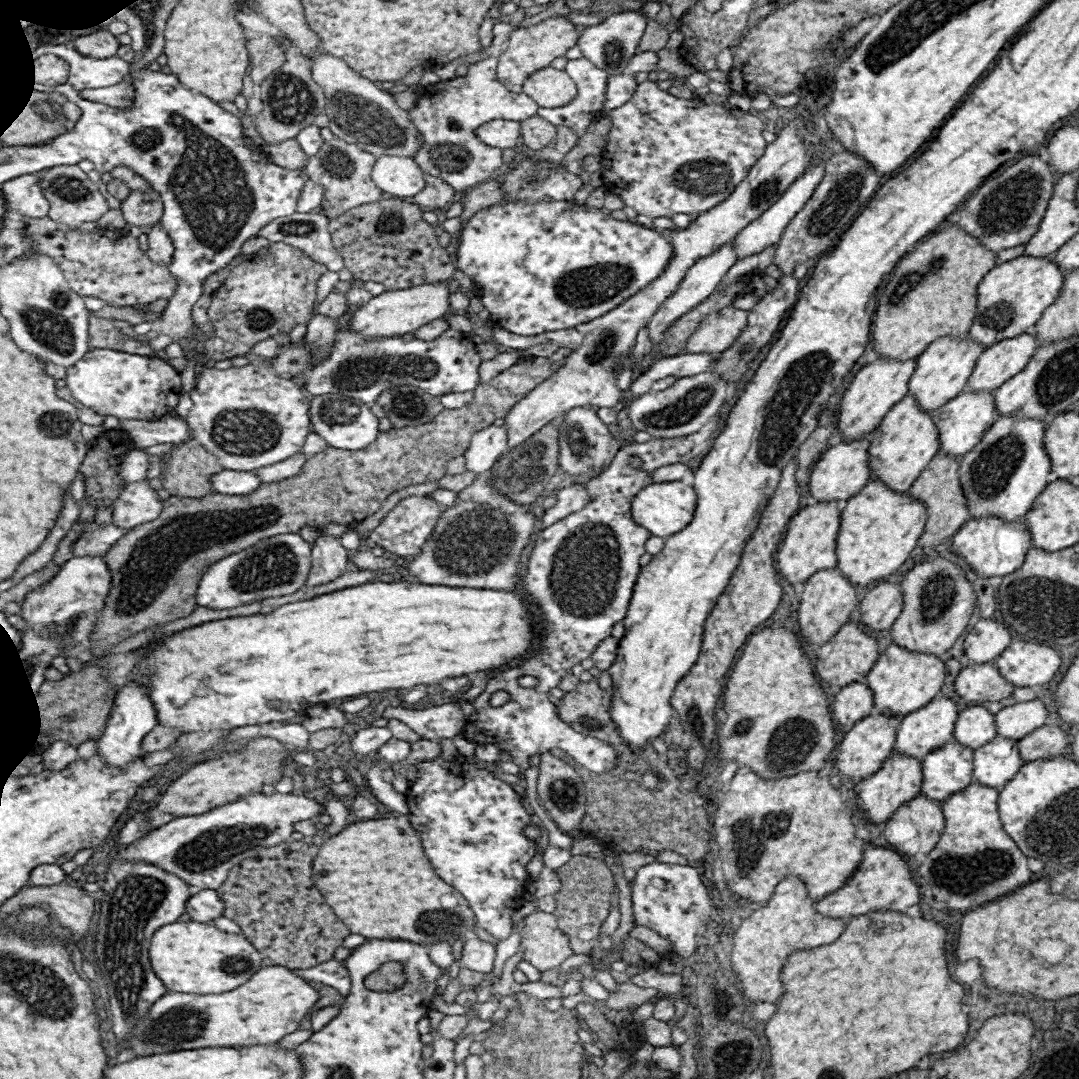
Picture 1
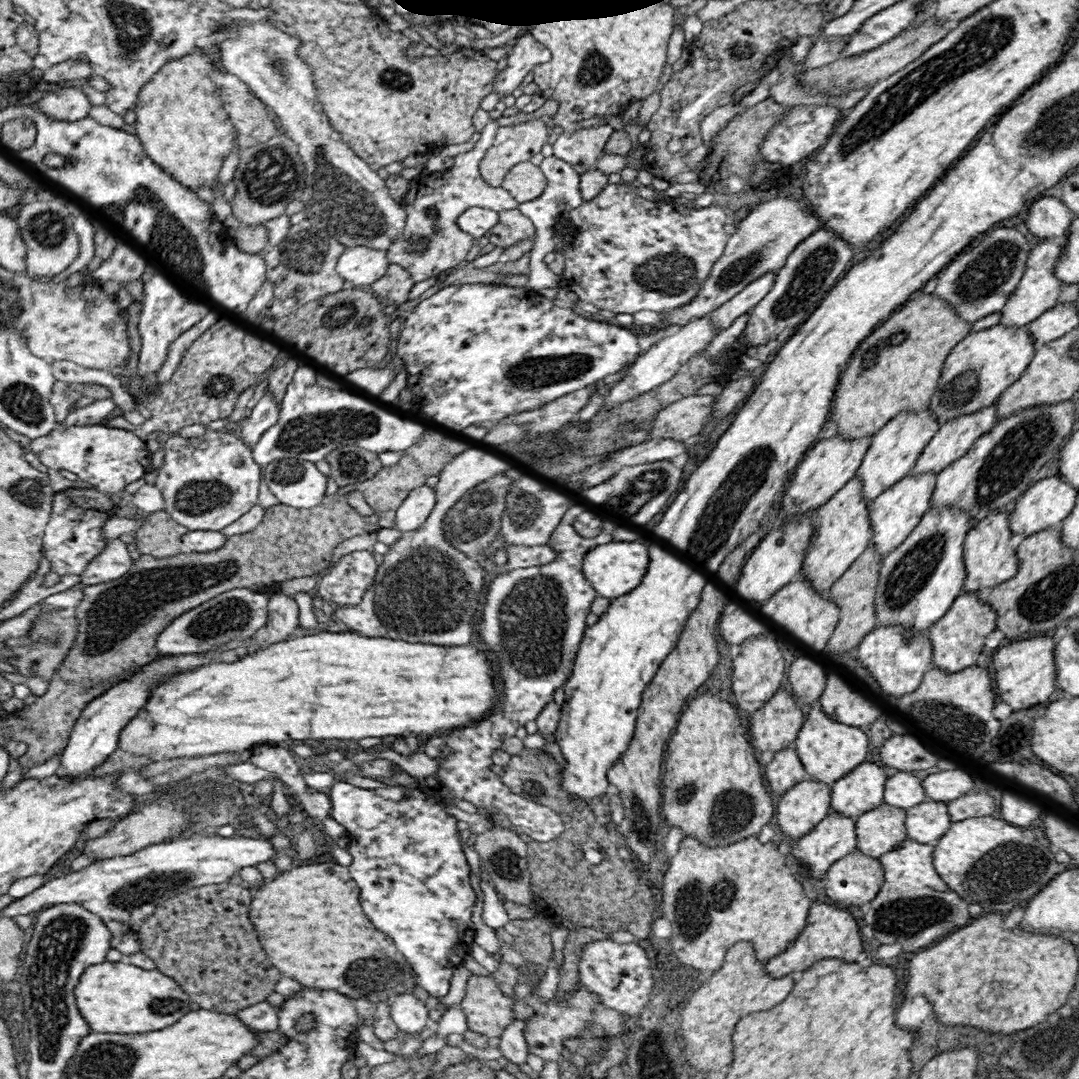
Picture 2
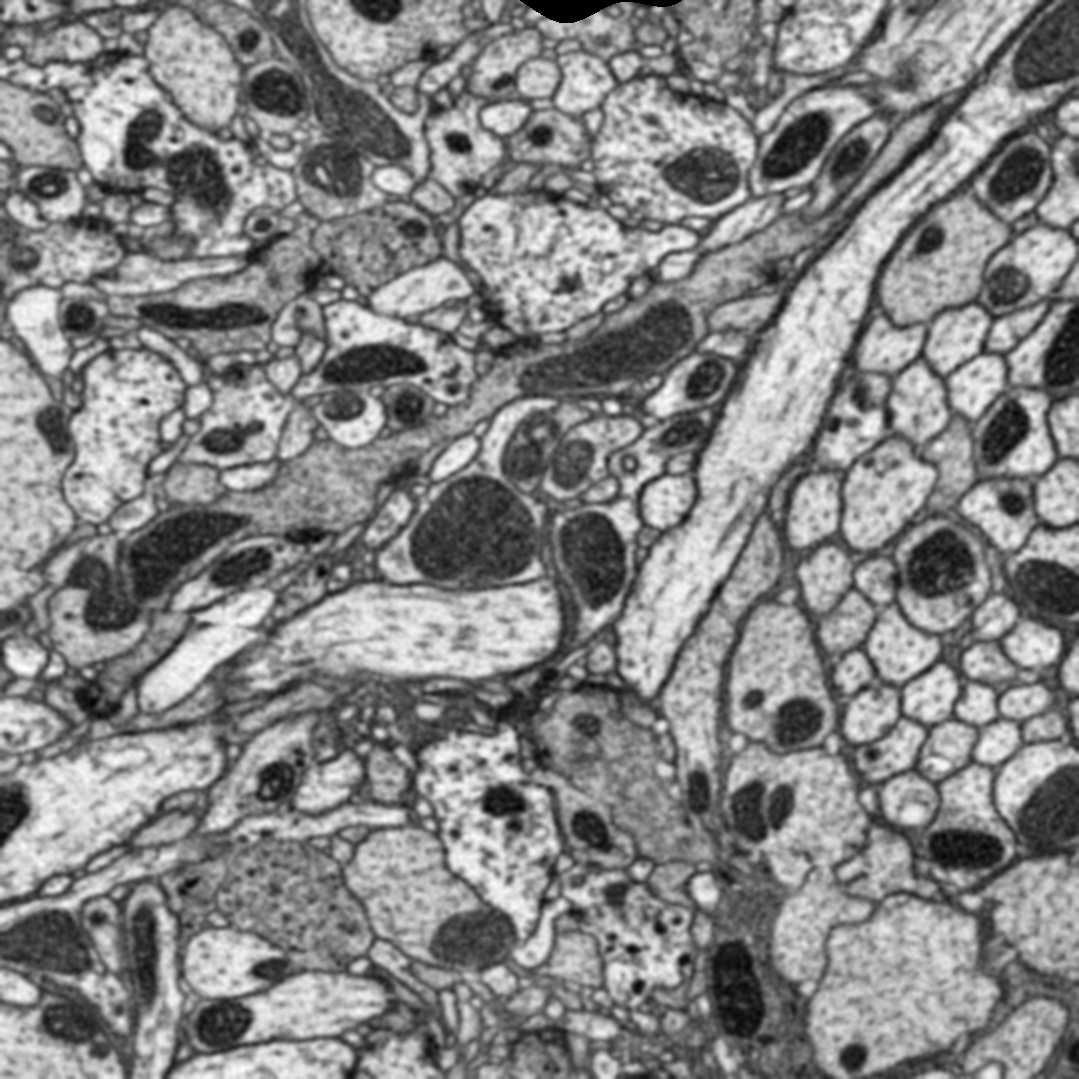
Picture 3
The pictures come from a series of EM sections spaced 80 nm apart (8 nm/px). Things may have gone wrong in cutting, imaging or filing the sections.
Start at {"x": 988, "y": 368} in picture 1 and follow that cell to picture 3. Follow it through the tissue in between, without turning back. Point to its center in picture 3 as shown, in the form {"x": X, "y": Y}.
{"x": 1005, "y": 332}

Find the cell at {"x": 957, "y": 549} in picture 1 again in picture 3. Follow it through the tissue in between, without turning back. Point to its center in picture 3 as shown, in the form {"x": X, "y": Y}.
{"x": 1002, "y": 509}

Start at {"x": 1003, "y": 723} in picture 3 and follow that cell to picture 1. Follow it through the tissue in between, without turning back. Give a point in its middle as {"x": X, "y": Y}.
{"x": 995, "y": 762}

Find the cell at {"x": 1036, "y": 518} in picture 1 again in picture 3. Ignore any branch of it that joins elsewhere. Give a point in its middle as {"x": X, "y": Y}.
{"x": 1063, "y": 492}

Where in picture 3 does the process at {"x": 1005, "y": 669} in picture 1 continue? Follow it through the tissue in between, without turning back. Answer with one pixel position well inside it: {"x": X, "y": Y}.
{"x": 1031, "y": 645}

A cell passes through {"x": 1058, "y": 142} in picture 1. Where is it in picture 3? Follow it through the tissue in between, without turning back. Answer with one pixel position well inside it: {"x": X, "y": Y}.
{"x": 1075, "y": 117}

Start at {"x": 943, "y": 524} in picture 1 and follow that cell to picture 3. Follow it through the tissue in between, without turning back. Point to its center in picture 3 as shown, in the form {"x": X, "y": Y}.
{"x": 950, "y": 451}

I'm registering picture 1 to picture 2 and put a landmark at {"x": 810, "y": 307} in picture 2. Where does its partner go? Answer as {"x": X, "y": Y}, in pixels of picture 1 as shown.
{"x": 847, "y": 222}

